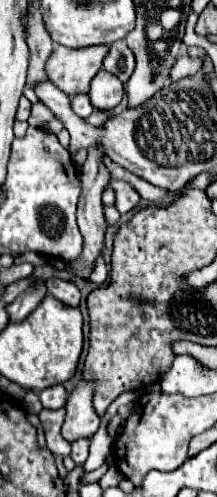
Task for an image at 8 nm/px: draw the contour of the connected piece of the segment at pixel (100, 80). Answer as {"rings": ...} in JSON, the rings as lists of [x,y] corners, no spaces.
{"rings":[[[100,70],[92,84],[90,84],[90,100],[92,100],[92,106],[96,110],[112,110],[114,106],[120,104],[124,96],[124,90],[122,90],[122,82],[118,78],[114,78],[114,74],[106,72],[106,70]]]}

